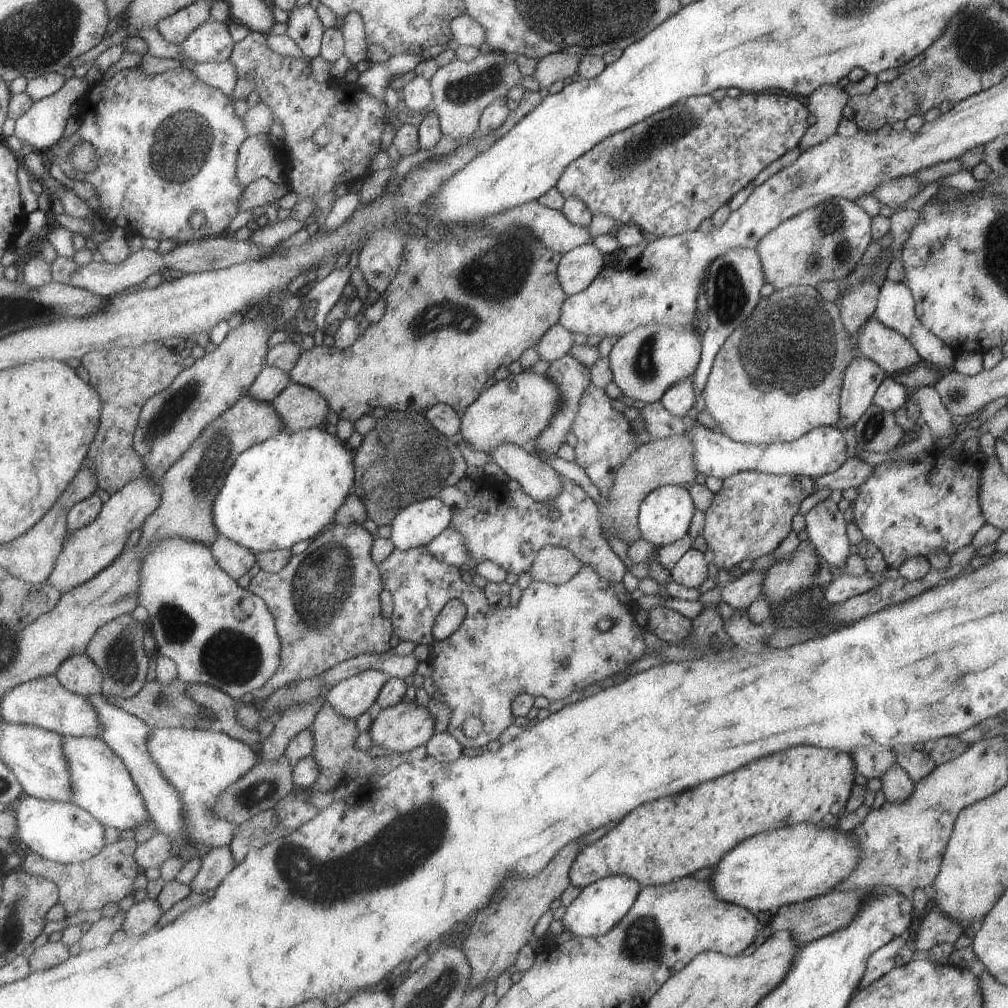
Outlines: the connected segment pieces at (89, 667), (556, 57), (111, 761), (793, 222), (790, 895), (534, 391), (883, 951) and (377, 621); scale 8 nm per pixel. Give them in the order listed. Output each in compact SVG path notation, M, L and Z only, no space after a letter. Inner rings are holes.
M87 652L69 658L57 675L75 693L93 697L105 692L104 671Z
M554 53L538 60L534 78L543 93L560 80L568 80L579 74L582 57L570 53Z
M65 736L66 754L71 762L73 770L73 789L77 794L77 804L89 810L96 818L99 818L107 827L117 827L123 830L136 832L139 827L150 822L153 818L149 804L142 794L141 788L135 781L126 761L119 755L110 743L102 738L96 737L73 737Z
M829 198L815 207L798 213L785 220L778 228L771 230L757 244L765 282L773 284L776 289L787 286L810 285L815 287L823 280L834 281L843 285L843 280L850 274L864 254L872 240L872 217L858 203L845 198Z
M798 823L790 828L780 828L766 834L756 834L738 844L716 866L716 896L724 902L738 905L753 913L775 911L784 905L801 903L830 892L857 869L861 850L849 833L838 834L837 828L820 828Z
M525 370L520 374L510 374L507 379L498 381L485 390L483 395L469 408L463 412L463 423L460 438L476 449L493 455L499 446L505 444L515 444L528 446L528 442L537 440L547 429L550 421L561 409L562 393L560 387L547 374L537 375Z
M906 935L894 937L890 942L887 942L870 955L864 976L859 984L860 989L865 986L870 986L870 984L876 982L885 974L888 974L890 969L895 967L894 958L904 948L906 941Z
M335 523L324 534L311 541L309 548L294 555L290 564L279 573L261 570L254 578L251 589L259 594L273 610L284 648L281 669L276 677L263 689L253 695L261 705L277 691L277 688L294 683L299 679L309 679L334 668L341 662L366 653L373 655L392 650L395 624L392 618L382 616L382 592L385 580L381 564L374 558L373 550L377 538L364 525L347 527Z

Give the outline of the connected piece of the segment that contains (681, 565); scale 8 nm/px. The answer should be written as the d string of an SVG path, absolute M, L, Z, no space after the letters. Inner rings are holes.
M691 548L671 570L671 577L686 588L699 588L709 578L708 565L704 553L696 548Z

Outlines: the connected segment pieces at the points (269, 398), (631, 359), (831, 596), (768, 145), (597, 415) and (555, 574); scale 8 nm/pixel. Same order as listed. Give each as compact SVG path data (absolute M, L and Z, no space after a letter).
M268 365L258 377L248 396L272 405L291 384L291 373Z
M668 325L641 326L620 337L609 353L613 380L620 390L633 400L653 403L677 380L693 372L701 357L701 336L696 326L669 327Z
M868 572L857 577L844 575L830 582L828 590L824 593L824 599L831 605L840 604L852 597L874 590L878 585L881 584Z
M710 94L681 98L672 106L650 115L648 118L618 131L616 134L603 138L566 169L556 187L562 191L562 194L566 195L567 199L580 197L593 215L605 214L606 216L612 216L618 225L636 225L641 227L643 231L659 237L671 237L686 231L693 231L699 228L704 219L710 218L720 206L729 203L739 190L746 188L750 182L753 182L761 170L764 170L771 162L786 154L786 151L799 146L800 139L809 127L808 114L809 110L806 104L800 98L794 98L794 96L788 96L788 94L740 94L738 98L728 98L726 96L720 102L714 100Z
M591 384L582 397L581 414L574 425L574 433L578 436L577 464L584 468L586 474L602 495L608 497L615 485L615 479L621 466L640 446L633 424L626 414L612 406L612 399L605 389Z
M548 545L536 557L530 572L533 580L561 585L576 577L583 564L569 548Z

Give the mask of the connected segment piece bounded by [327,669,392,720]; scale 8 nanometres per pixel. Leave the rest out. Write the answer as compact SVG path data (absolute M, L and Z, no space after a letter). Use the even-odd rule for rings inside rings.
M380 669L365 670L338 684L327 701L343 715L358 720L379 702L382 690L391 678L391 674Z

